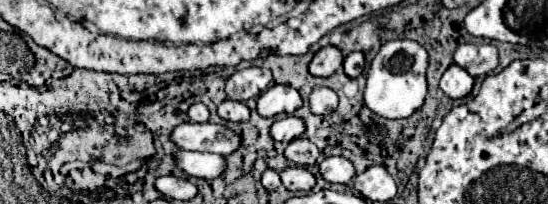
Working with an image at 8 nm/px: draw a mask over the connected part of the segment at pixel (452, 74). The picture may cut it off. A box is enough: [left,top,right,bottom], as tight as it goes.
[439,63,473,99]

